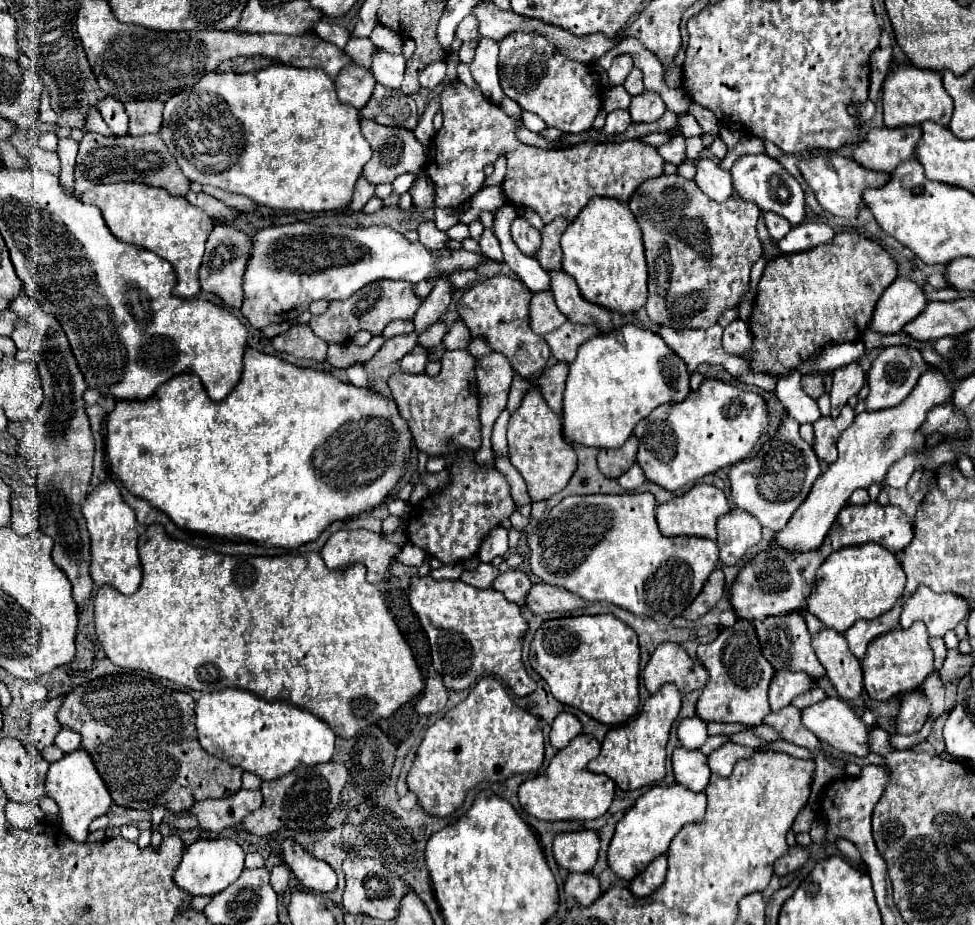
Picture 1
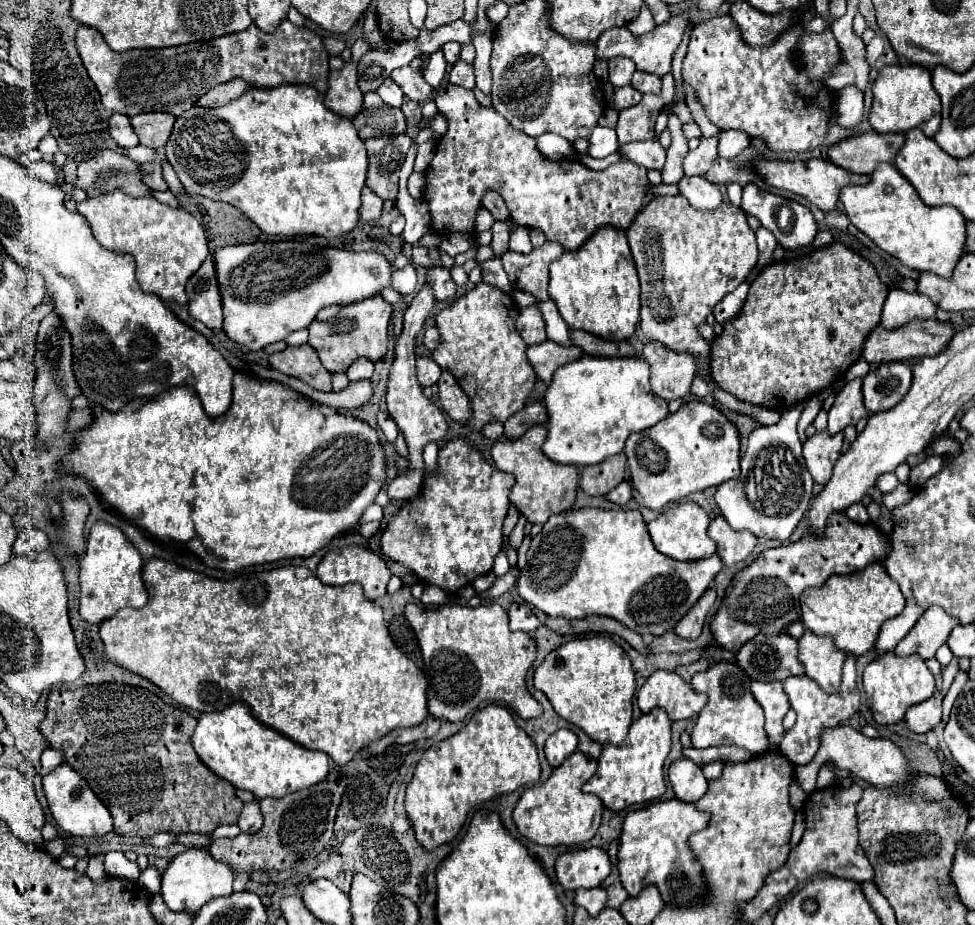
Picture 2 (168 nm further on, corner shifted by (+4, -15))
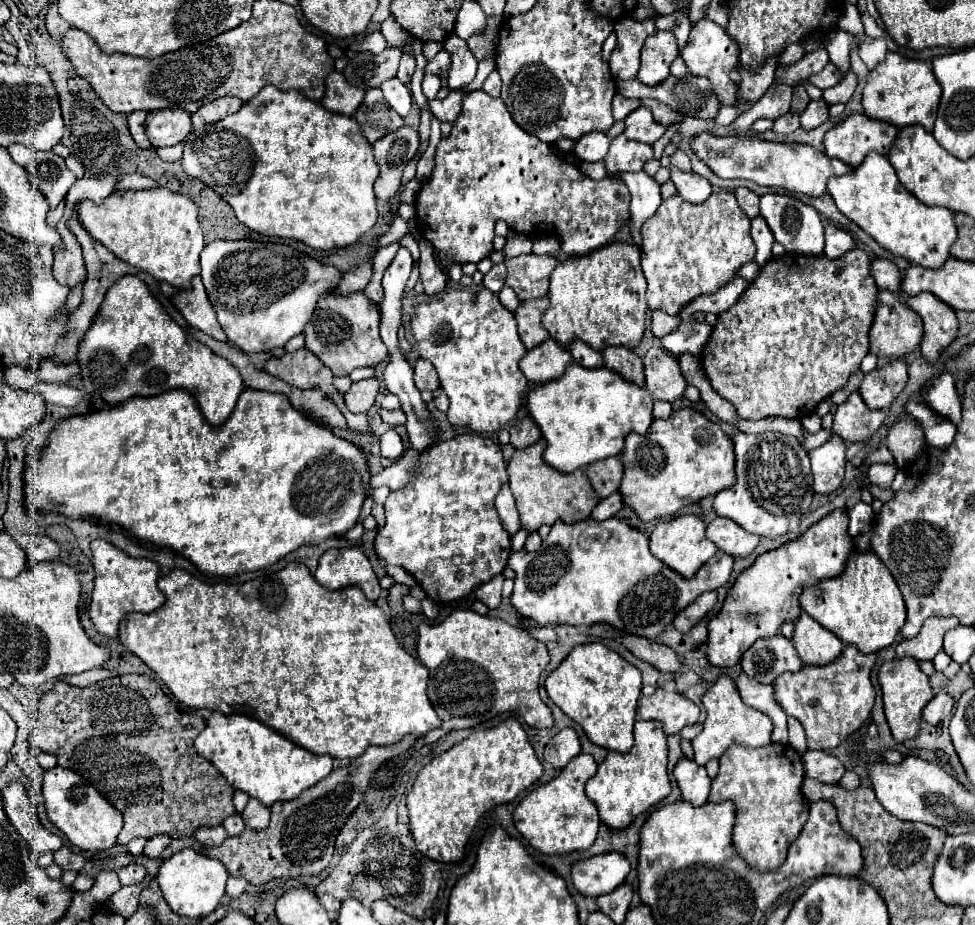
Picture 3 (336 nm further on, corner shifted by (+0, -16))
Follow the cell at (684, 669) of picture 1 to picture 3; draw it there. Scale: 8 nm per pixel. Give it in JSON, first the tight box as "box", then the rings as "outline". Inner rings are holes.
{"box":[639,688,699,734],"outline":[[[657,688],[653,696],[641,698],[639,714],[643,720],[659,720],[665,734],[677,734],[683,726],[699,720],[699,706],[681,692],[667,692]]]}

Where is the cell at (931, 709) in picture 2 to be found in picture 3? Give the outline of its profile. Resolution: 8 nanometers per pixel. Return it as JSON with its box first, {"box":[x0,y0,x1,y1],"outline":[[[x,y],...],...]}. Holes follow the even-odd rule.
{"box":[923,692,953,726],"outline":[[[939,692],[929,700],[929,704],[923,708],[923,720],[931,726],[941,724],[949,714],[953,712],[953,698],[947,692]]]}

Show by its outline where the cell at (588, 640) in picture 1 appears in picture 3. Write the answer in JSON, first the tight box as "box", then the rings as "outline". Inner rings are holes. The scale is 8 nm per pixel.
{"box":[545,642,641,752],"outline":[[[601,642],[579,644],[547,676],[545,690],[549,698],[587,734],[587,738],[615,752],[627,752],[633,746],[633,722],[641,692],[641,672]]]}

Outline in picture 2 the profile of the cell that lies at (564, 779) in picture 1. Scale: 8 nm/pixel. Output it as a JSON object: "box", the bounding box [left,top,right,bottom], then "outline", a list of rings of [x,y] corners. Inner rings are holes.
{"box":[513,751,603,847],"outline":[[[575,751],[565,759],[563,765],[559,765],[553,775],[535,787],[529,787],[523,791],[515,811],[513,821],[519,829],[519,833],[527,839],[531,839],[537,845],[557,847],[557,845],[581,845],[585,841],[591,841],[599,829],[603,803],[599,797],[587,795],[581,791],[581,785],[591,779],[591,775],[597,769],[597,761],[581,751]]]}

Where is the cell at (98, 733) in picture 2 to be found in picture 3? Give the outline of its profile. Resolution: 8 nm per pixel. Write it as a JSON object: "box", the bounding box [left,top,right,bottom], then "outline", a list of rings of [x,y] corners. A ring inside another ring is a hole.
{"box":[29,674,237,844],"outline":[[[127,674],[105,678],[85,688],[59,682],[41,696],[37,708],[39,716],[31,728],[29,744],[53,754],[59,766],[89,778],[101,796],[123,814],[125,824],[117,838],[119,844],[127,844],[137,836],[153,838],[155,834],[169,834],[171,838],[193,836],[199,826],[221,826],[227,816],[237,814],[233,806],[233,786],[213,768],[213,764],[201,758],[193,746],[195,736],[205,728],[205,720],[199,714],[181,712],[153,678]],[[131,776],[137,776],[137,782],[133,780],[123,786]],[[141,776],[159,776],[159,784],[153,782],[145,786],[139,780]]]}

